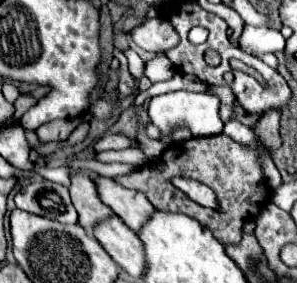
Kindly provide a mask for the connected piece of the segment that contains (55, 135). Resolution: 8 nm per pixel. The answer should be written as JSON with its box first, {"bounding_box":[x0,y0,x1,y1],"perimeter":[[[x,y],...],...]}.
{"bounding_box":[36,112,92,144],"perimeter":[[[86,112],[84,116],[76,118],[76,120],[54,120],[54,122],[48,122],[44,126],[40,126],[36,130],[38,134],[38,140],[40,144],[48,144],[48,142],[64,142],[68,140],[68,136],[72,134],[72,130],[80,124],[80,122],[90,122],[92,120],[92,114]]]}

